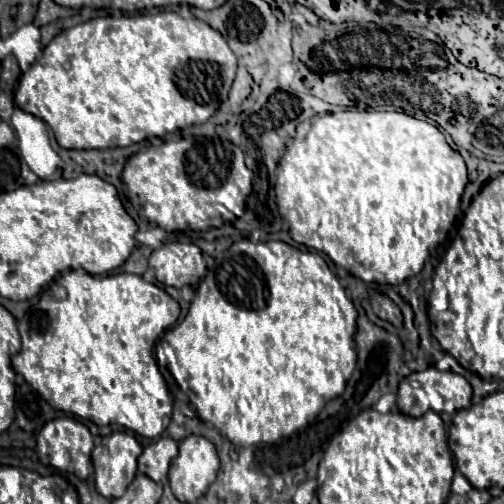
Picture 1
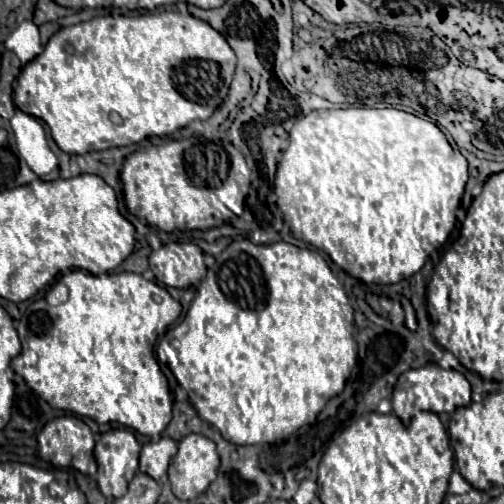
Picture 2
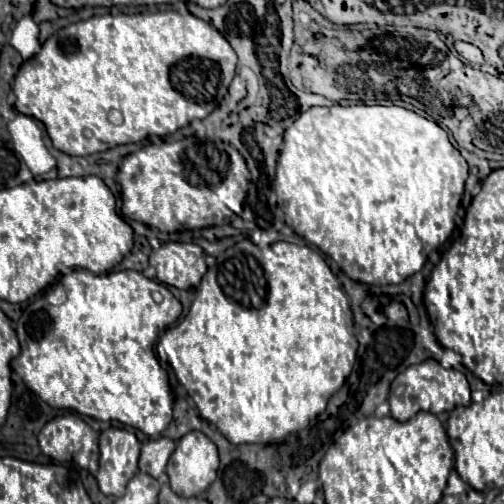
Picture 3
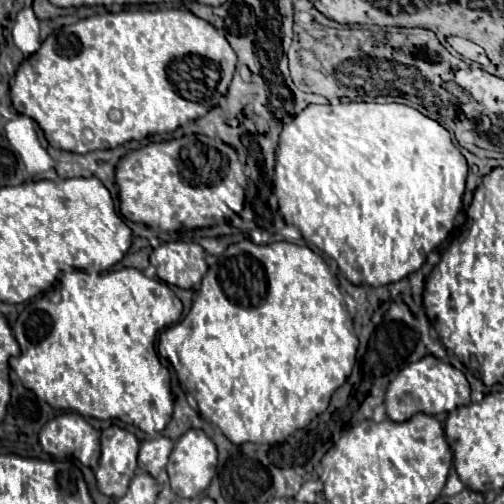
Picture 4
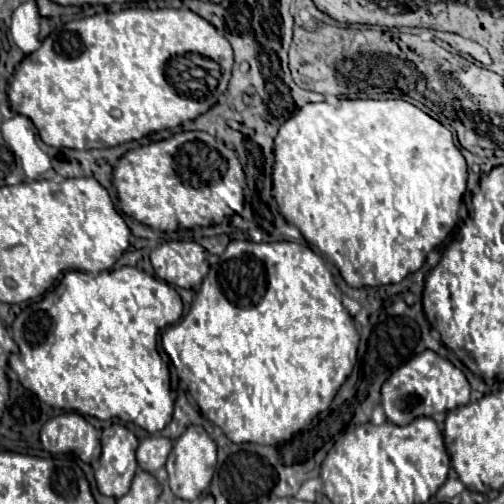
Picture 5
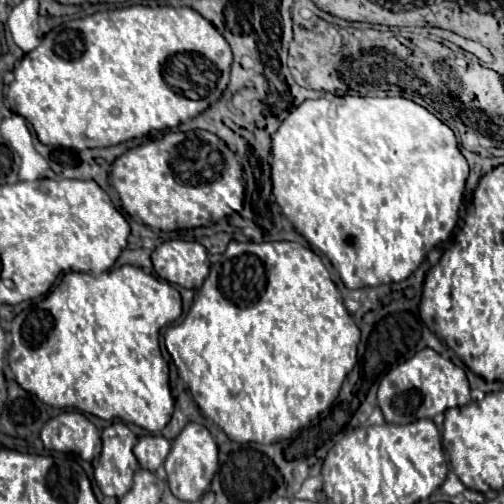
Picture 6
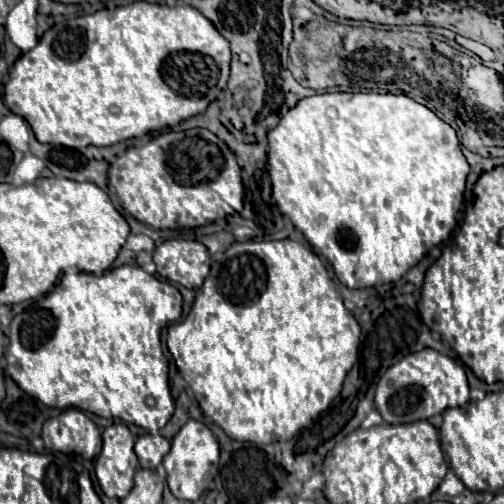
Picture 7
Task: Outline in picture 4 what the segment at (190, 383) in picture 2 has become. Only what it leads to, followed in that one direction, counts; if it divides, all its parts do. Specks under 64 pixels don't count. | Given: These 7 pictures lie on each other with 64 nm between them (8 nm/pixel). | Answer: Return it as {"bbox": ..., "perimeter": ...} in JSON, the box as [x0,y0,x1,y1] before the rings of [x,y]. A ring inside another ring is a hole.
{"bbox":[158,240,359,444],"perimeter":[[[242,240],[242,242],[232,244],[224,254],[220,254],[216,258],[216,264],[208,268],[208,272],[202,280],[202,288],[195,293],[188,316],[184,320],[180,320],[178,324],[166,328],[161,334],[158,340],[158,352],[162,360],[169,360],[168,364],[173,366],[178,380],[180,380],[181,388],[194,396],[202,418],[216,424],[232,444],[244,444],[244,442],[278,444],[280,440],[294,434],[296,430],[307,427],[314,418],[328,408],[332,394],[350,376],[352,366],[356,362],[359,345],[358,338],[354,334],[354,326],[352,326],[352,316],[344,304],[344,296],[336,284],[336,278],[332,276],[332,272],[328,268],[328,264],[324,262],[324,258],[320,254],[316,254],[314,250],[310,250],[308,246],[298,246],[298,244],[290,244],[290,242],[274,242],[274,244],[258,246],[250,240]]]}

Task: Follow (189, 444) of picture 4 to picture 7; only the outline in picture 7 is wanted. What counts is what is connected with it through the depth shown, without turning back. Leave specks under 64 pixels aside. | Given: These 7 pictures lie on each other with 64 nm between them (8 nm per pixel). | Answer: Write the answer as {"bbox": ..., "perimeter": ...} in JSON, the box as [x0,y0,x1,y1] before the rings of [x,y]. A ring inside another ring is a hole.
{"bbox":[164,420,220,500],"perimeter":[[[188,420],[182,430],[174,436],[172,448],[168,456],[164,456],[164,468],[168,472],[168,486],[170,492],[180,498],[180,500],[198,500],[202,492],[206,490],[208,482],[214,478],[218,472],[218,463],[220,458],[219,444],[202,422],[198,420]]]}

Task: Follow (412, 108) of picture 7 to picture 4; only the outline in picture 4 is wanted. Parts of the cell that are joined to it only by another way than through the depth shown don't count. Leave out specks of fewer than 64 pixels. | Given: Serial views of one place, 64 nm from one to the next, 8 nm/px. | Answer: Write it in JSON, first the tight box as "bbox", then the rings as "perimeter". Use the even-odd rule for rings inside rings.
{"bbox":[274,104,466,286],"perimeter":[[[310,104],[280,132],[274,194],[284,220],[300,230],[312,250],[338,262],[338,268],[352,284],[384,286],[420,270],[428,252],[454,230],[456,214],[462,208],[466,174],[466,158],[452,144],[448,130],[410,106]]]}

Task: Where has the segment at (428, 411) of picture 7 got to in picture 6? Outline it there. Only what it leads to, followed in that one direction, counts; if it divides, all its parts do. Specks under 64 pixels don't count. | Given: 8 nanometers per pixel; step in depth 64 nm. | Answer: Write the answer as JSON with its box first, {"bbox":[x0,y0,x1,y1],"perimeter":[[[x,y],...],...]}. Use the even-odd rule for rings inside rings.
{"bbox":[378,348,470,424],"perimeter":[[[426,348],[404,364],[392,368],[382,378],[378,388],[378,406],[382,408],[386,422],[392,424],[410,424],[420,418],[432,418],[434,414],[440,414],[448,408],[464,406],[468,400],[470,386],[464,370],[442,358],[432,348]]]}

